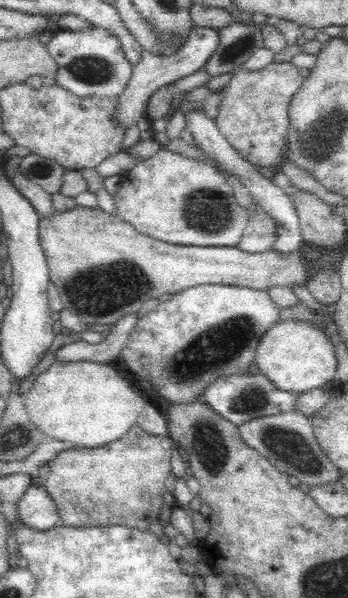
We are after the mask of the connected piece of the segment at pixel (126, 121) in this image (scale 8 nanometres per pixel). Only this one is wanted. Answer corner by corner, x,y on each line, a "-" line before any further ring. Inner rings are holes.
195,26
187,38
187,43
182,45
180,50
168,56
159,57
145,48
142,48
139,61
132,65
132,74
130,75
127,87
120,96
118,109
113,115
113,120
121,122
121,126
129,129
132,125
136,125
138,120
145,116
144,109
150,101
151,95
157,92
160,87
174,83
181,77
187,77
191,73
195,73
205,67
207,60
215,49
219,47
220,31
207,27

